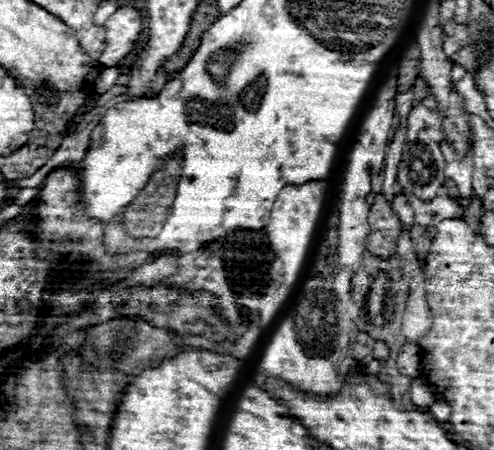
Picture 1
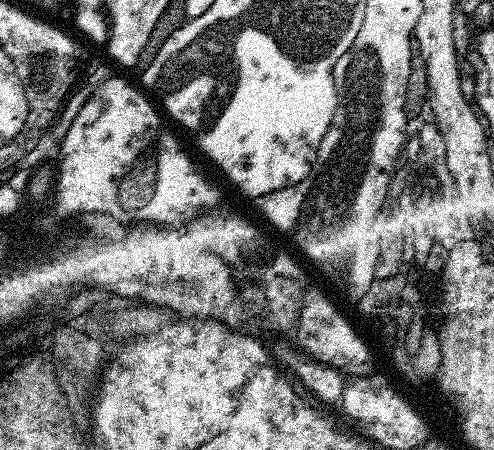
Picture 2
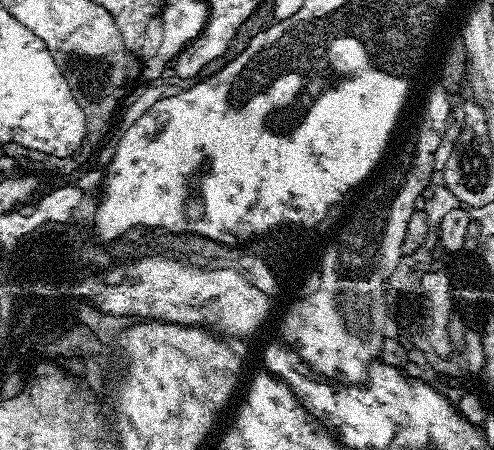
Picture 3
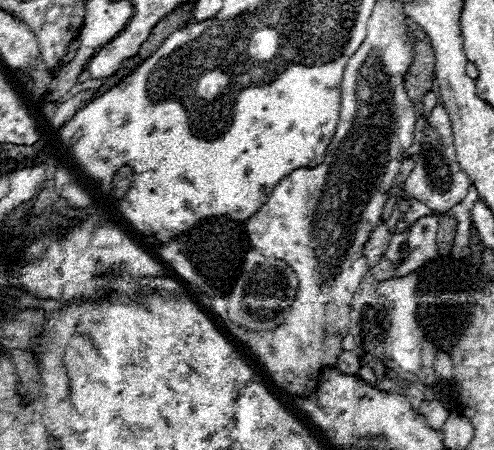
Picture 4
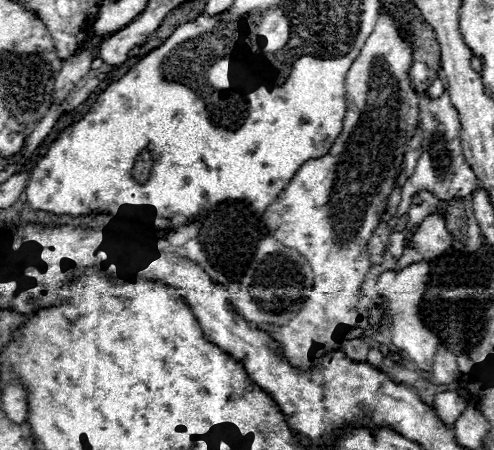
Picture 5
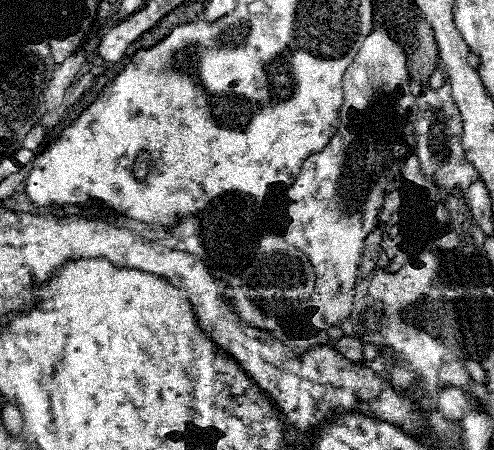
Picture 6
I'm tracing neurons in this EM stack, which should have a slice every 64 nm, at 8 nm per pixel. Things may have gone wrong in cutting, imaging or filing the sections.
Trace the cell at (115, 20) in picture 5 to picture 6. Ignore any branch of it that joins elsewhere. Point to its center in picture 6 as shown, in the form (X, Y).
(134, 0)

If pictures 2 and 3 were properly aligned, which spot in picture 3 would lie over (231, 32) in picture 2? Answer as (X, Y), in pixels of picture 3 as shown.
(319, 34)

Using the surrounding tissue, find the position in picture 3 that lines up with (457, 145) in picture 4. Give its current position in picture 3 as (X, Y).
(491, 139)

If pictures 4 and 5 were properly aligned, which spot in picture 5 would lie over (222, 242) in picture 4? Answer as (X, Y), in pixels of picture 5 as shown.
(234, 233)

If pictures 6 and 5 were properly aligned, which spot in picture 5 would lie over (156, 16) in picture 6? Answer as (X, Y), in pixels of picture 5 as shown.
(156, 16)

